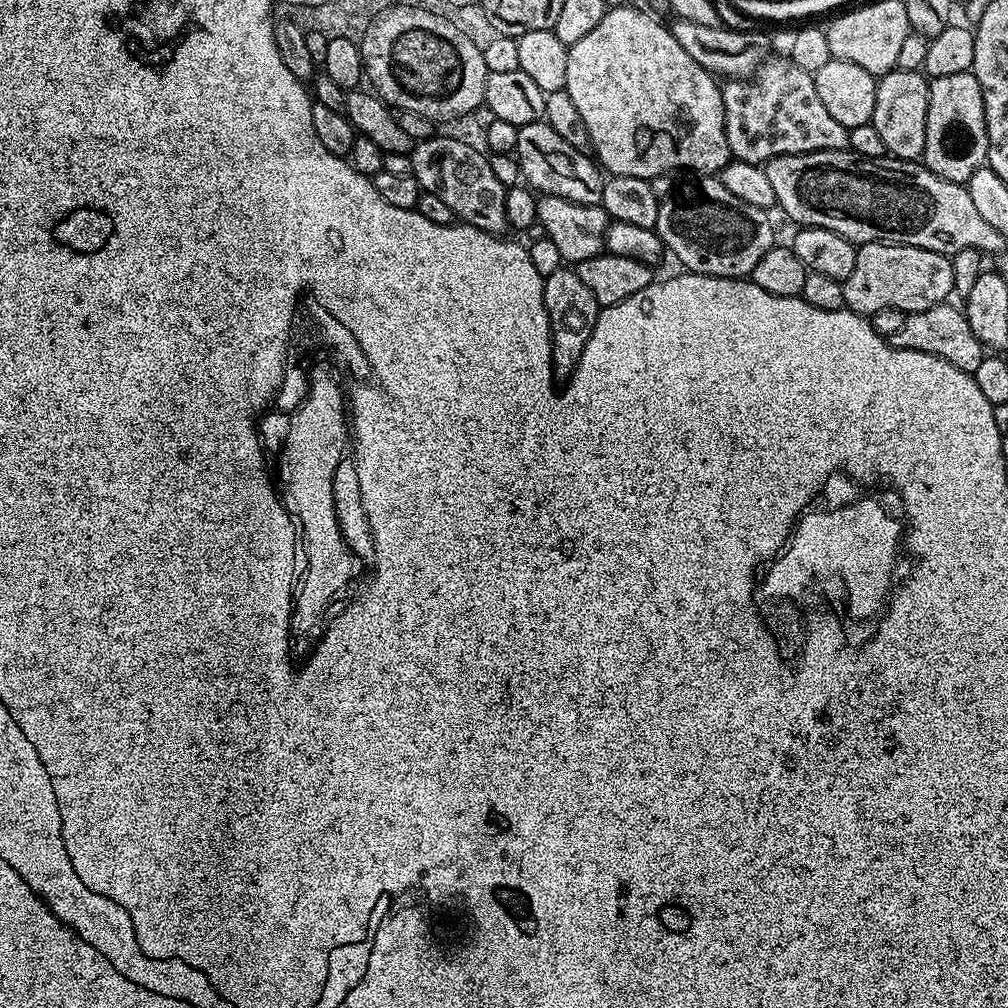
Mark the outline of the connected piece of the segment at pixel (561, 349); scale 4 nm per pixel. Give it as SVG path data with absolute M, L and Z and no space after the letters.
M560 266L542 280L542 310L548 315L550 334L552 335L552 363L575 365L590 342L594 322L598 318L602 305L594 298L594 293L578 278L575 267Z

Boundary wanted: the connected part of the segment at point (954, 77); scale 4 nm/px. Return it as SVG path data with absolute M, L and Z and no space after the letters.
M970 72L931 77L926 110L926 146L922 163L938 178L967 185L974 170L985 167L988 158L988 131L982 86Z

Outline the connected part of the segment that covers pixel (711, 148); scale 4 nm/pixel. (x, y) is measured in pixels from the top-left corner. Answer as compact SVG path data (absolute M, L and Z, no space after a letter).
M631 6L609 8L602 22L598 22L598 26L594 26L594 30L590 30L590 34L582 38L582 42L574 42L568 49L564 91L570 94L570 99L574 102L579 116L582 117L582 122L586 122L586 134L590 134L595 159L605 173L614 176L633 176L643 180L653 180L656 176L675 173L675 168L689 168L689 173L692 174L718 174L728 165L730 159L726 142L726 114L722 110L721 85L717 77L707 72L702 66L698 66L698 62L694 62L694 58L690 58L690 54L686 54L686 50L678 46L671 27L667 23L659 24L652 17L655 15L651 11L641 8L631 8Z

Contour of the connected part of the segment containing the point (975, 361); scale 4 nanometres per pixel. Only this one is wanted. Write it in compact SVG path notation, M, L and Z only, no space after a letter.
M952 302L930 306L930 310L907 313L901 328L886 339L890 346L900 350L918 350L922 354L934 354L950 362L950 366L958 366L958 370L973 374L986 355L984 345L976 337L974 330L970 330L970 322L965 318L963 311L957 305L955 308Z

